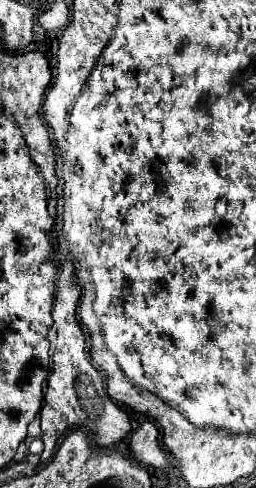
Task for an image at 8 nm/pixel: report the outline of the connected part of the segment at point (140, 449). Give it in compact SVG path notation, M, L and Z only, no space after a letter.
M144 422L130 438L130 452L132 456L146 466L156 470L168 472L168 458L158 442L158 428L154 422Z

